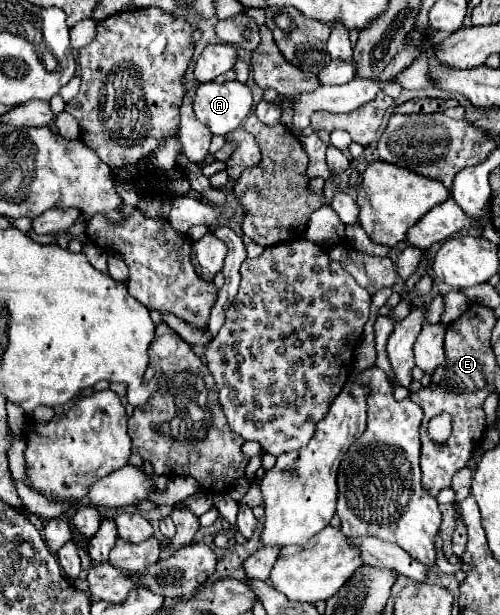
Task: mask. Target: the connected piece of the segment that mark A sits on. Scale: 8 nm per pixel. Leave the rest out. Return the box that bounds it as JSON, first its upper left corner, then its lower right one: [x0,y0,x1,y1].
[193,80,251,136]

